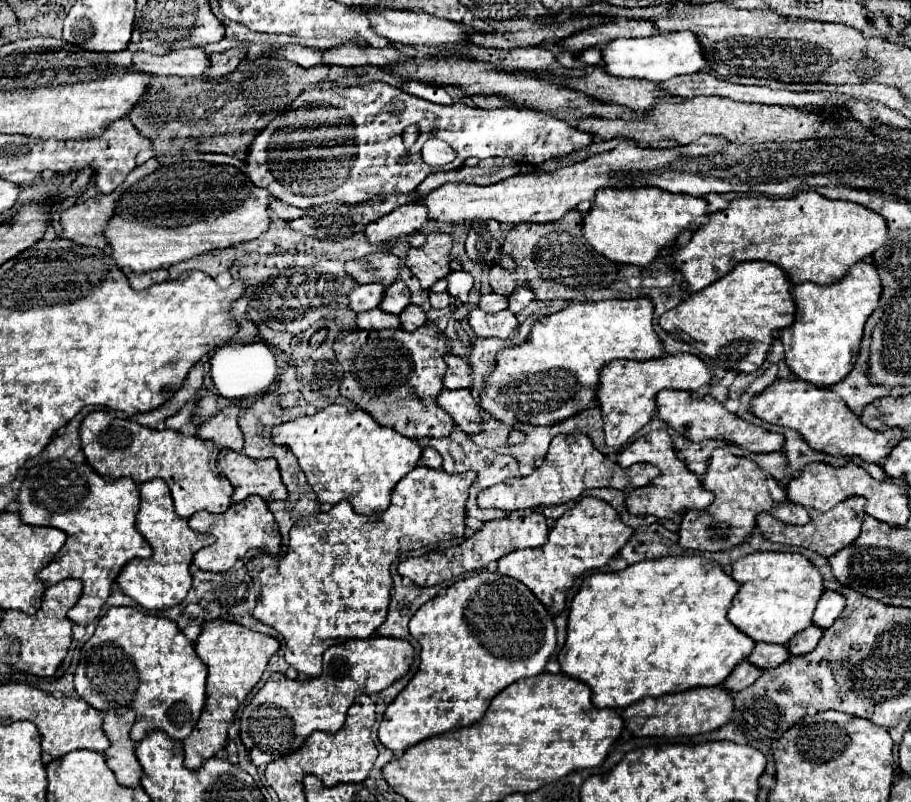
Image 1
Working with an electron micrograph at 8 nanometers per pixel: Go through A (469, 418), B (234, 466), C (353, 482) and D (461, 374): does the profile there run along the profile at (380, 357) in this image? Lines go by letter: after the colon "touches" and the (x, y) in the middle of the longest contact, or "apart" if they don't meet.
A: touches (445, 409)
B: apart
C: touches (383, 425)
D: touches (447, 369)

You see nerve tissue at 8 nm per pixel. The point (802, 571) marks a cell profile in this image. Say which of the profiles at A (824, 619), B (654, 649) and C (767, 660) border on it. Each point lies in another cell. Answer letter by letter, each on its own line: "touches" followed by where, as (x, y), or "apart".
A: touches (815, 607)
B: touches (731, 606)
C: touches (770, 643)

